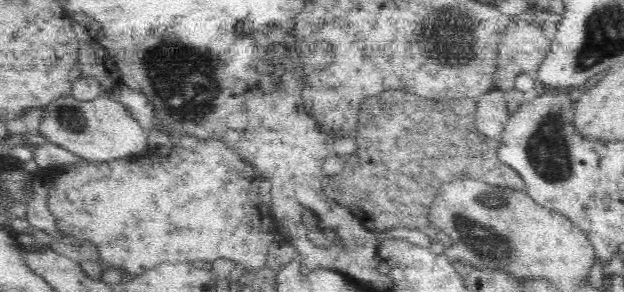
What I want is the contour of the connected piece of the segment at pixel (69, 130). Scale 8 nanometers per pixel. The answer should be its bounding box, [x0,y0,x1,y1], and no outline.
[38,95,148,162]

